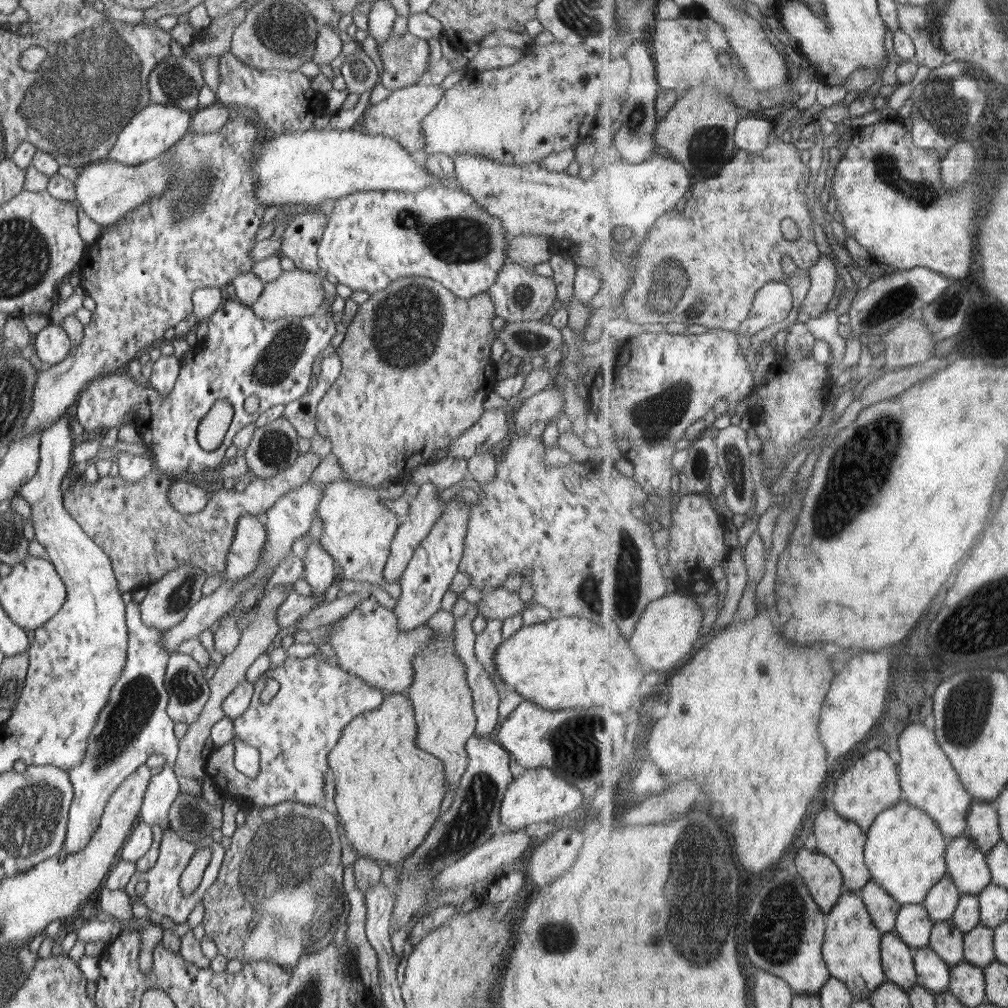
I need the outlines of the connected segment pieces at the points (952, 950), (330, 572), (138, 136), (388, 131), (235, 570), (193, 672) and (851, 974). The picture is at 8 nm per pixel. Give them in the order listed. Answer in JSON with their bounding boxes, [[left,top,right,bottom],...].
[[931,919,967,965],[303,541,335,600],[110,103,192,165],[360,81,444,153],[225,516,267,583],[164,653,211,725],[823,892,890,1001]]

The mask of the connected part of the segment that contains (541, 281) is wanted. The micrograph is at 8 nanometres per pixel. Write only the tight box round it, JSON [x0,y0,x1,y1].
[488,262,557,323]

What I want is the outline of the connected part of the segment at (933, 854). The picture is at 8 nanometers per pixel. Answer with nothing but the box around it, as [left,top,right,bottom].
[867,801,954,904]

